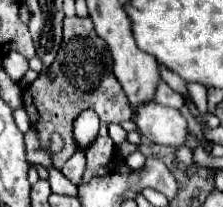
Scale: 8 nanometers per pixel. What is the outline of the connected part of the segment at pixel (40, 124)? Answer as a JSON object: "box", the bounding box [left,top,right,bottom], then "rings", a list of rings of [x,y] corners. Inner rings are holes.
{"box":[21,16,133,180],"rings":[[[79,16],[65,18],[63,42],[61,42],[59,54],[57,54],[51,70],[57,74],[55,80],[49,80],[47,76],[39,76],[21,94],[23,108],[29,114],[33,130],[37,132],[41,144],[45,148],[49,148],[49,136],[53,132],[61,134],[65,146],[59,154],[51,156],[55,168],[61,170],[63,164],[69,160],[69,156],[77,150],[77,144],[73,140],[73,120],[85,108],[95,110],[101,120],[101,130],[99,130],[97,140],[93,142],[93,146],[85,150],[87,168],[83,174],[83,180],[107,174],[107,166],[111,164],[113,152],[115,152],[115,144],[107,134],[107,124],[131,120],[133,114],[131,114],[131,106],[127,102],[125,90],[121,90],[121,84],[113,74],[113,62],[111,62],[111,54],[107,50],[107,44],[95,34],[91,18],[79,18]]]}

